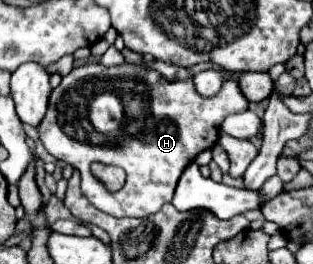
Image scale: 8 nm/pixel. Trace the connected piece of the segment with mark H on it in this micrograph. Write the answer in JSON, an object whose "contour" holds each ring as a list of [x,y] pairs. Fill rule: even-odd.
{"contour":[[[88,62],[74,68],[70,74],[62,78],[62,82],[52,90],[48,112],[38,126],[40,140],[44,148],[58,160],[68,162],[70,166],[78,168],[82,174],[82,194],[88,198],[92,206],[98,210],[122,218],[134,216],[144,218],[158,212],[164,204],[172,200],[174,188],[182,170],[194,162],[196,154],[212,148],[218,140],[218,130],[222,120],[228,114],[248,110],[248,100],[240,92],[238,80],[226,80],[222,90],[214,98],[202,98],[194,90],[192,80],[166,80],[156,70],[136,64],[120,64],[120,66],[102,66],[100,62]],[[104,162],[114,164],[126,170],[126,184],[122,190],[110,192],[96,176],[92,176],[90,164]]]}

